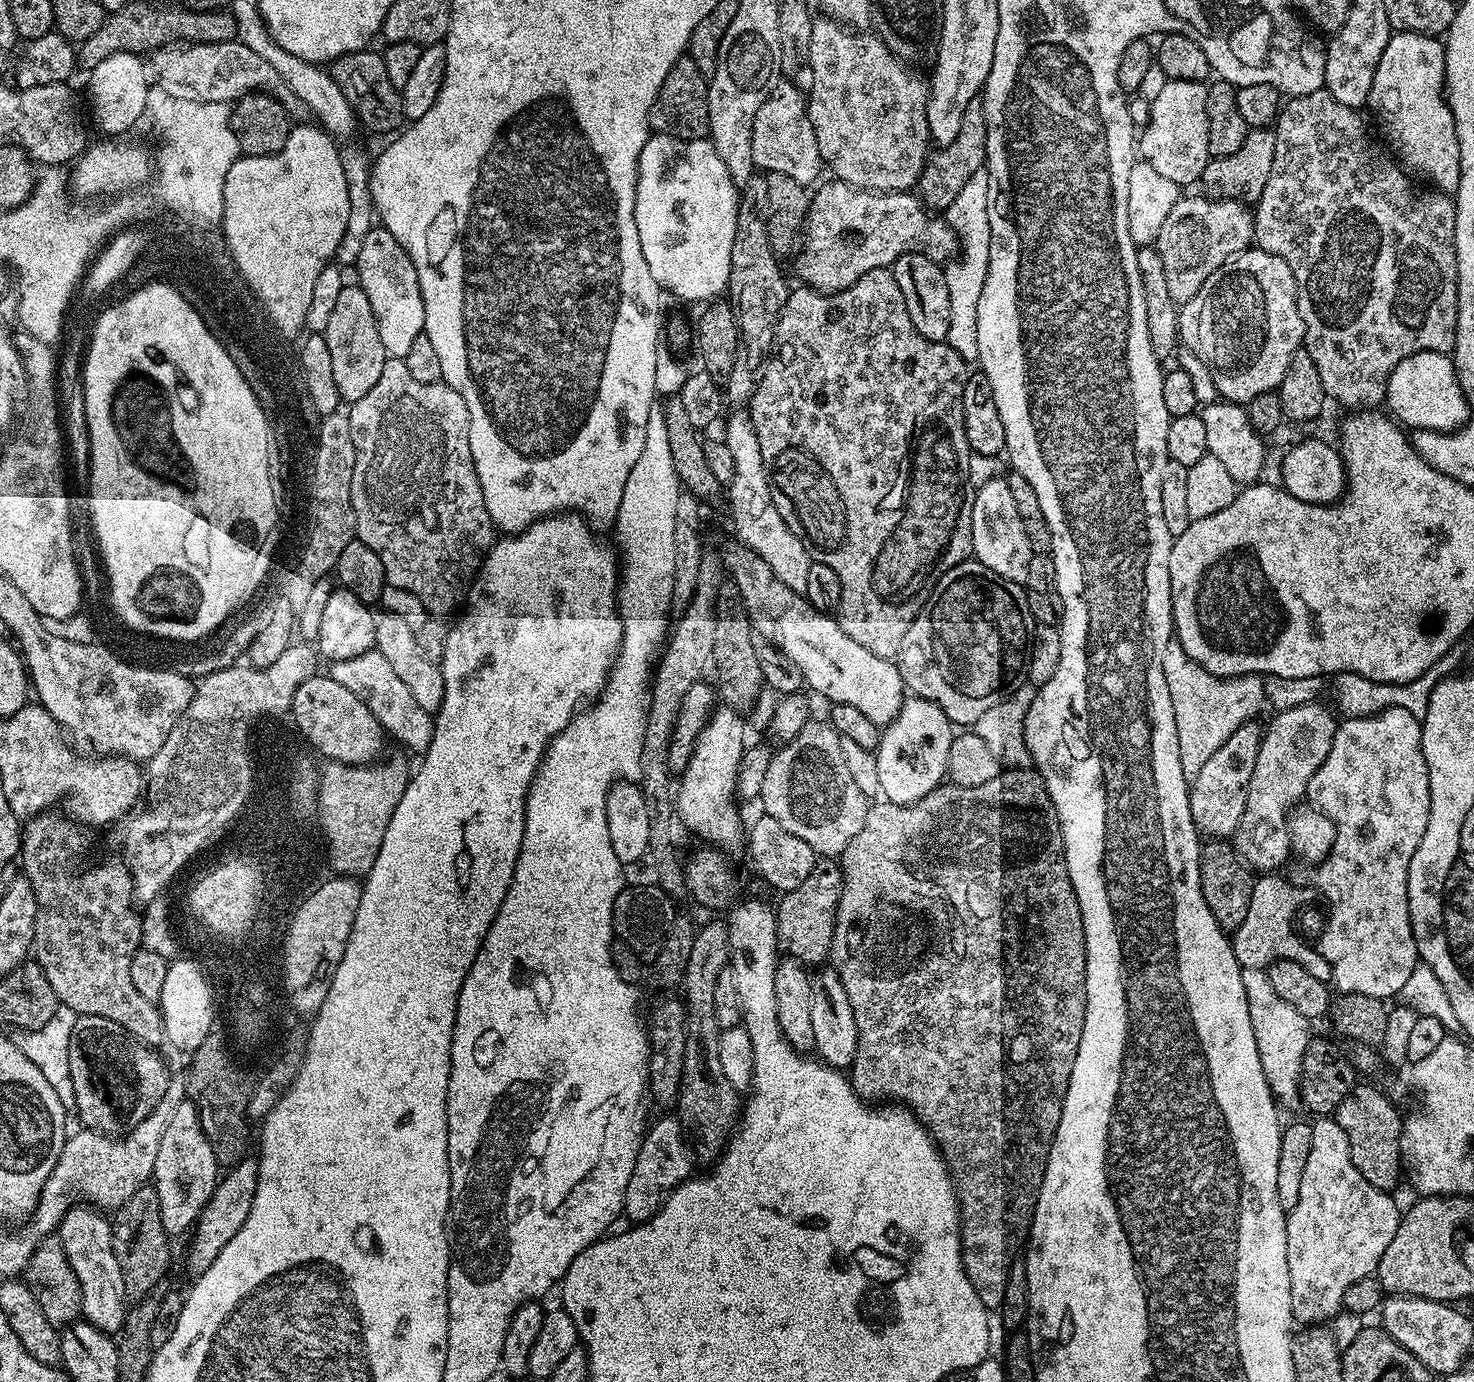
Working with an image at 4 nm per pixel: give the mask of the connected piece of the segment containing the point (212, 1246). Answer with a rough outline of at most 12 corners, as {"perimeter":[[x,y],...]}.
{"perimeter":[[249,1154],[216,1181],[191,1231],[188,1268],[210,1270],[258,1190]]}

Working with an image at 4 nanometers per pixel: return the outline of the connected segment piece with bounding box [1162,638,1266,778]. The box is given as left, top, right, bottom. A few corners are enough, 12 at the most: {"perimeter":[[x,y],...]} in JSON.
{"perimeter":[[1162,654],[1182,770],[1193,778],[1264,708],[1263,676],[1211,676]]}

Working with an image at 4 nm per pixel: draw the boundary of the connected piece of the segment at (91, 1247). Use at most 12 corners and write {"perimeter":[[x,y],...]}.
{"perimeter":[[73,1206],[58,1239],[82,1316],[119,1333],[130,1307],[103,1211]]}

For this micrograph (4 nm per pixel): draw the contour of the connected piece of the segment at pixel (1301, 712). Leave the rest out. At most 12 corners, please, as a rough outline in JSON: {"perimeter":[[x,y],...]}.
{"perimeter":[[1280,712],[1260,737],[1230,843],[1272,874],[1293,855],[1288,811],[1326,762],[1337,717]]}

